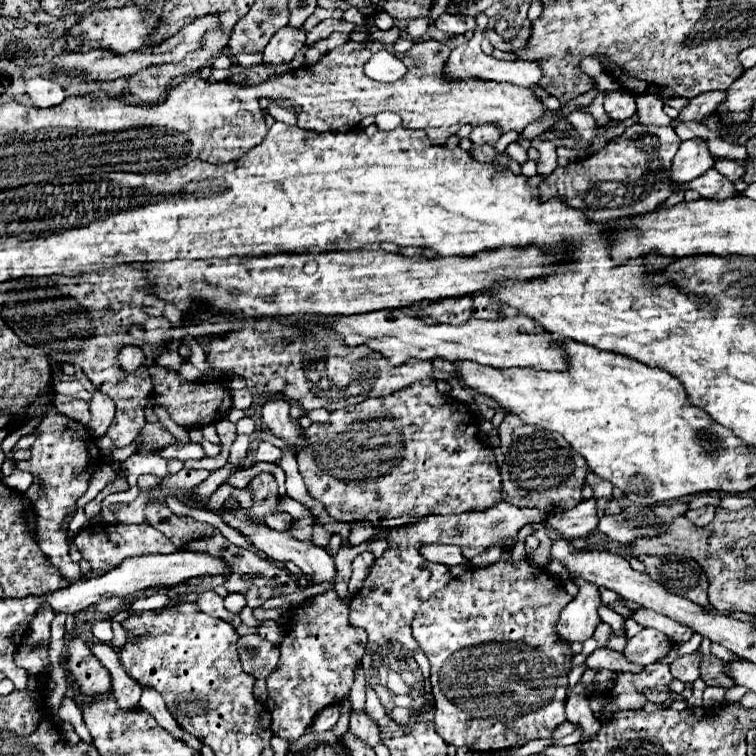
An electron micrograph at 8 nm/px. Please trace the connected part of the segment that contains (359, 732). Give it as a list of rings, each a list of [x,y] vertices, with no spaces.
[[[365,712],[351,716],[349,730],[351,730],[353,736],[357,736],[361,742],[365,742],[371,748],[379,744],[379,728],[371,718],[367,718]]]

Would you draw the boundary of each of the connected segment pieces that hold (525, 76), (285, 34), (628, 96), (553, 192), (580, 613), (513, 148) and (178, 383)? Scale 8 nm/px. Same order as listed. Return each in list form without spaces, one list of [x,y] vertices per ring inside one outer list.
[[[475,38],[451,50],[451,56],[447,60],[447,72],[455,78],[481,78],[511,82],[517,86],[531,86],[541,80],[541,66],[537,62],[497,60],[485,54]]]
[[[287,24],[285,28],[279,28],[279,32],[269,40],[263,54],[263,62],[271,66],[291,62],[293,56],[303,48],[303,44],[305,44],[305,30]]]
[[[615,90],[613,94],[605,94],[605,112],[611,120],[627,120],[635,112],[635,100],[631,92]]]
[[[631,124],[619,138],[609,140],[607,146],[583,160],[569,162],[567,166],[557,166],[541,184],[541,200],[549,200],[553,196],[565,196],[567,204],[585,212],[589,220],[595,222],[617,222],[629,220],[629,216],[641,216],[645,212],[653,212],[657,204],[667,200],[673,192],[679,190],[697,190],[703,198],[725,200],[735,196],[733,182],[721,176],[715,168],[709,168],[701,178],[691,180],[689,184],[669,184],[665,176],[669,176],[669,168],[673,156],[677,154],[681,140],[671,126],[645,126]]]
[[[585,580],[575,582],[579,584],[579,594],[561,610],[561,618],[557,622],[557,636],[565,644],[583,644],[593,636],[595,626],[601,622],[597,614],[597,608],[601,606],[597,586]]]
[[[511,142],[511,144],[505,148],[505,152],[507,152],[517,164],[523,164],[523,162],[527,160],[527,152],[525,152],[525,148],[523,148],[519,142]]]
[[[151,366],[149,374],[155,386],[157,404],[163,406],[169,412],[171,420],[183,428],[199,428],[199,426],[203,428],[211,422],[225,418],[227,410],[231,408],[231,392],[221,384],[215,384],[215,382],[191,384],[191,382],[185,382],[177,372],[169,372],[161,366]]]

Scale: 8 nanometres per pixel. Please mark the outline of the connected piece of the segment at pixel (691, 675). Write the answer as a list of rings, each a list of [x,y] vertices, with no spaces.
[[[693,652],[677,658],[669,668],[673,672],[673,678],[681,682],[695,682],[699,678],[699,664],[701,664],[701,654]]]

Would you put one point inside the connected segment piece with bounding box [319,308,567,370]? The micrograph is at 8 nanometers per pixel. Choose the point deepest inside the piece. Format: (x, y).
(519, 341)

